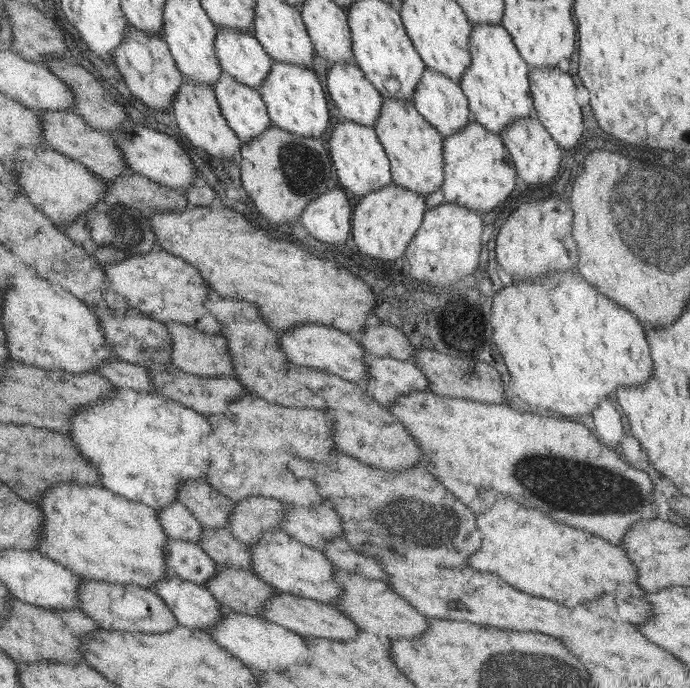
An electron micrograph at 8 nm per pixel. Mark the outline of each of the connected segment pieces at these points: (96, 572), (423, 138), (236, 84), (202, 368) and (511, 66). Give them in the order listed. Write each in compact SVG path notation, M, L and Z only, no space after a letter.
M58 483L43 491L37 506L45 514L38 552L50 557L50 560L58 561L82 578L118 584L132 583L152 590L157 582L173 576L165 552L169 536L159 521L157 509L150 508L150 505L128 500L102 485Z
M385 97L381 106L381 115L373 127L390 159L392 182L414 192L422 193L422 196L428 196L431 192L441 189L445 180L442 136L438 128L431 125L417 111L412 100Z
M222 74L213 88L221 112L242 143L260 135L272 125L260 90L226 74Z
M166 322L172 336L172 364L182 372L206 376L233 376L235 366L226 338L201 332L196 326Z
M473 25L469 37L472 63L462 75L460 85L468 97L472 120L500 135L516 119L534 117L533 98L530 98L528 86L528 64L520 58L520 50L510 32L502 25Z

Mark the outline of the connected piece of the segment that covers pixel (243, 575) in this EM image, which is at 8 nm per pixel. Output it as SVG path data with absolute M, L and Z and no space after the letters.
M220 566L219 572L203 585L222 604L240 614L260 617L275 588L252 570Z

